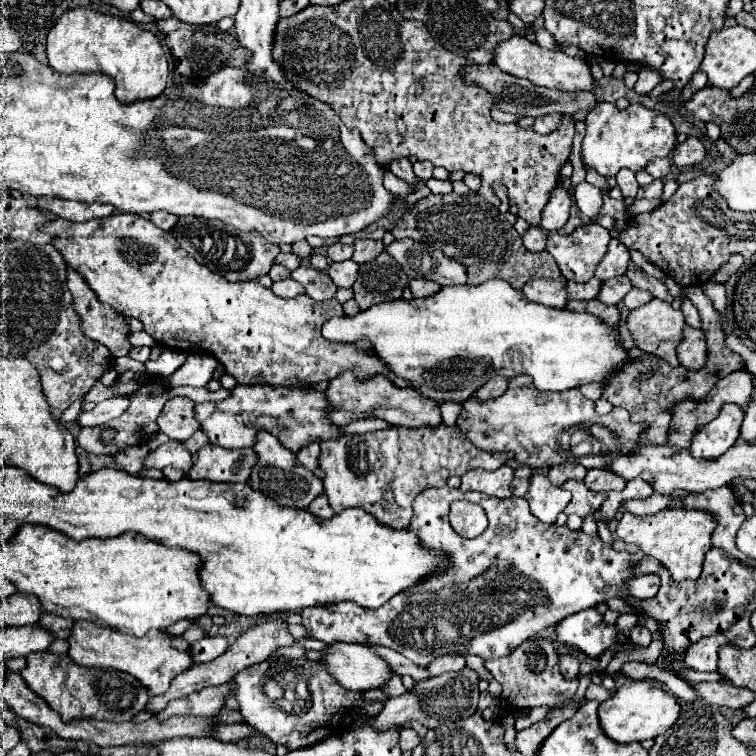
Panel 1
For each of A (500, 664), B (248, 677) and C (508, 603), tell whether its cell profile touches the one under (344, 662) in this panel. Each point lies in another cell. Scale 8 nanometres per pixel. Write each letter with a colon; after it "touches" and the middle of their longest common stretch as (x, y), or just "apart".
A: apart
B: touches (338, 681)
C: touches (349, 642)

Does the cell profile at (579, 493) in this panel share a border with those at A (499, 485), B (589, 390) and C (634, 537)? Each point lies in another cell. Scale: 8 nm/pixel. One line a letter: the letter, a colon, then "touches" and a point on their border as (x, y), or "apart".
A: apart
B: apart
C: apart

